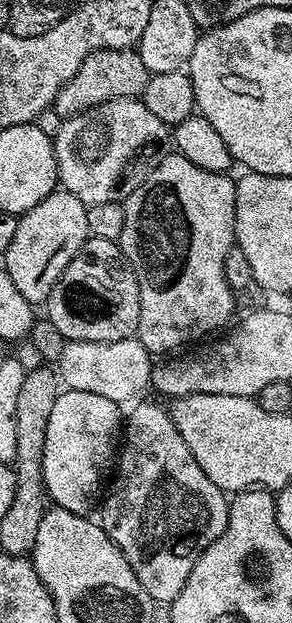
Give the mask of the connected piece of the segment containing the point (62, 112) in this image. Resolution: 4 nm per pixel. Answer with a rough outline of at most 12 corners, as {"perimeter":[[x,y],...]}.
{"perimeter":[[136,49],[96,50],[59,88],[64,120],[136,98],[149,69]]}

